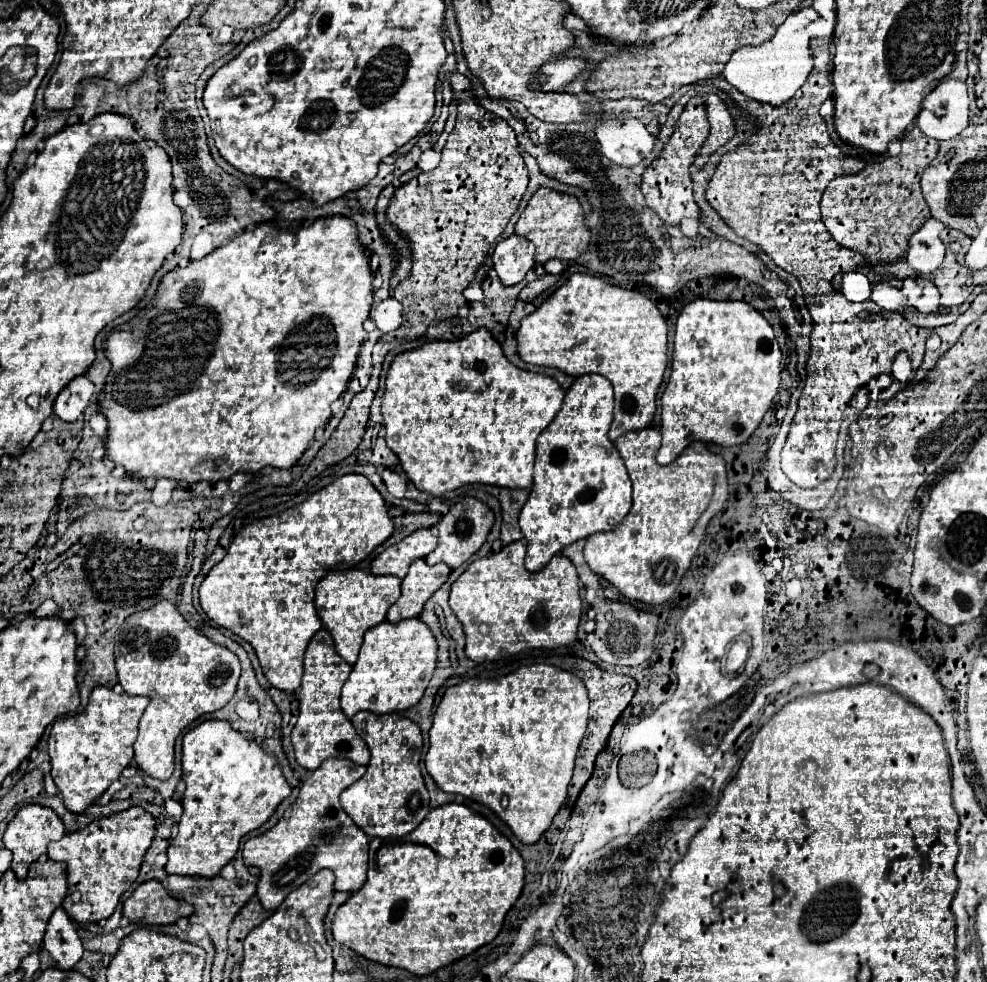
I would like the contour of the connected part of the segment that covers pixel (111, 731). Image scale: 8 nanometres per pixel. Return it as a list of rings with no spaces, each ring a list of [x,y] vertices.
[[[96,686],[90,694],[84,714],[56,720],[48,738],[52,778],[70,812],[84,812],[108,786],[120,778],[122,770],[134,758],[132,744],[138,736],[138,722],[148,706],[148,698],[116,694],[112,688]]]

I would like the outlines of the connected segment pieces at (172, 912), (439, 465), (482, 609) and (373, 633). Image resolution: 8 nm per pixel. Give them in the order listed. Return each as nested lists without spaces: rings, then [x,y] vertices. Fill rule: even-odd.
[[[148,880],[140,884],[124,902],[124,916],[130,922],[162,926],[182,918],[182,908],[184,916],[190,916],[194,912],[194,906],[190,902],[184,902],[182,906],[182,902],[170,896],[158,880]]]
[[[478,328],[462,340],[428,342],[392,360],[382,398],[386,444],[400,458],[414,486],[434,496],[464,484],[530,488],[536,438],[558,414],[562,400],[564,390],[554,378],[514,366],[506,360],[500,344],[490,332]]]
[[[514,542],[502,548],[498,554],[490,554],[486,558],[474,560],[468,570],[452,584],[450,590],[450,608],[456,618],[462,622],[466,634],[466,656],[474,662],[492,662],[500,658],[508,658],[512,654],[520,654],[532,648],[560,648],[568,646],[576,640],[582,602],[580,602],[580,586],[574,564],[556,554],[546,568],[540,572],[528,572],[525,568],[526,546],[522,542]]]
[[[408,618],[398,624],[380,622],[364,634],[358,662],[342,688],[342,710],[352,718],[360,710],[374,714],[392,714],[412,708],[422,696],[436,668],[438,644],[430,628],[420,618]]]

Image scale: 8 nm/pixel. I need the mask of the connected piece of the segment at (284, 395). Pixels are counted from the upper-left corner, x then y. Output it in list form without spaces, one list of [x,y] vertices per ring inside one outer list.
[[[326,216],[318,218],[310,226],[300,228],[296,234],[290,230],[280,230],[272,222],[260,224],[256,230],[244,232],[228,244],[216,248],[206,258],[190,262],[186,268],[168,272],[158,286],[154,306],[140,310],[132,322],[124,324],[106,340],[106,358],[110,360],[112,370],[106,378],[102,402],[98,402],[100,412],[108,420],[106,458],[138,478],[170,478],[182,488],[192,488],[202,480],[214,486],[220,480],[230,480],[236,472],[260,472],[266,466],[294,466],[314,440],[316,430],[324,428],[330,420],[330,404],[346,390],[360,346],[364,342],[366,332],[362,324],[370,316],[372,306],[372,270],[364,254],[366,250],[358,242],[356,222],[346,216]]]

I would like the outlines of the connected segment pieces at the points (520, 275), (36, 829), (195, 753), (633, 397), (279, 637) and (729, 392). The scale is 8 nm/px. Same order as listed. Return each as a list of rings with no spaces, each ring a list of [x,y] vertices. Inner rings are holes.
[[[518,234],[500,240],[492,252],[492,266],[504,286],[514,286],[524,280],[526,272],[534,264],[532,242]]]
[[[24,806],[16,812],[16,816],[8,822],[8,828],[4,832],[4,846],[14,854],[12,860],[12,870],[18,876],[18,880],[24,880],[24,876],[28,874],[28,868],[32,862],[36,862],[40,856],[46,854],[46,846],[52,840],[60,840],[64,836],[64,824],[62,820],[56,816],[56,812],[52,808],[46,806]]]
[[[206,720],[184,736],[182,770],[186,780],[184,812],[178,836],[168,846],[166,872],[214,878],[236,856],[242,836],[258,830],[292,788],[274,754],[268,754],[256,740],[244,738],[224,720]]]
[[[572,274],[566,284],[562,284],[542,306],[526,316],[516,332],[518,356],[528,364],[552,366],[570,376],[582,374],[600,374],[606,376],[614,386],[614,422],[610,428],[610,440],[616,440],[620,434],[630,430],[642,430],[650,426],[656,412],[656,394],[666,370],[666,320],[652,300],[636,290],[626,290],[612,286],[606,280],[592,274]]]
[[[346,474],[346,476],[340,476],[338,480],[334,480],[332,484],[328,484],[326,488],[314,492],[314,494],[312,494],[308,500],[304,500],[302,504],[298,504],[298,506],[294,506],[294,508],[290,508],[290,510],[286,510],[286,512],[282,512],[282,514],[278,514],[278,516],[268,516],[268,518],[262,518],[262,520],[256,520],[256,522],[248,524],[248,526],[232,540],[232,544],[230,544],[228,554],[224,556],[224,560],[218,562],[218,564],[210,570],[210,574],[204,578],[204,582],[202,582],[202,586],[200,586],[200,606],[202,606],[202,610],[206,612],[206,616],[208,616],[210,620],[214,620],[218,626],[230,630],[232,634],[244,638],[244,640],[254,648],[254,652],[256,652],[256,656],[258,656],[258,660],[260,660],[262,672],[264,672],[264,676],[268,678],[268,682],[270,682],[274,688],[280,688],[280,690],[284,690],[284,692],[294,692],[294,690],[300,686],[300,682],[302,682],[304,650],[306,650],[310,638],[322,628],[322,622],[320,622],[320,618],[318,618],[318,614],[316,614],[316,608],[314,608],[314,588],[316,588],[316,584],[318,584],[328,572],[332,572],[332,570],[350,570],[352,566],[356,566],[358,562],[362,562],[372,550],[376,550],[380,544],[384,544],[384,542],[392,536],[392,532],[394,532],[394,524],[392,524],[392,518],[388,516],[386,502],[384,502],[384,498],[380,496],[380,492],[372,486],[372,482],[370,482],[366,476],[362,476],[362,474]]]
[[[698,298],[684,306],[676,322],[672,374],[662,394],[662,446],[656,460],[666,466],[674,462],[682,450],[696,442],[714,442],[720,446],[744,444],[762,422],[766,410],[772,406],[780,388],[782,352],[776,342],[772,326],[766,318],[746,302],[718,302]]]

